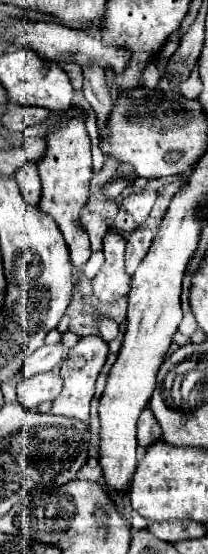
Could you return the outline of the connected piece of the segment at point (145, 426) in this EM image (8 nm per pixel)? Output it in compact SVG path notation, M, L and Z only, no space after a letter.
M146 409L138 417L138 443L146 447L146 445L154 443L156 439L160 439L160 427L158 427L158 421L154 419L152 411Z

